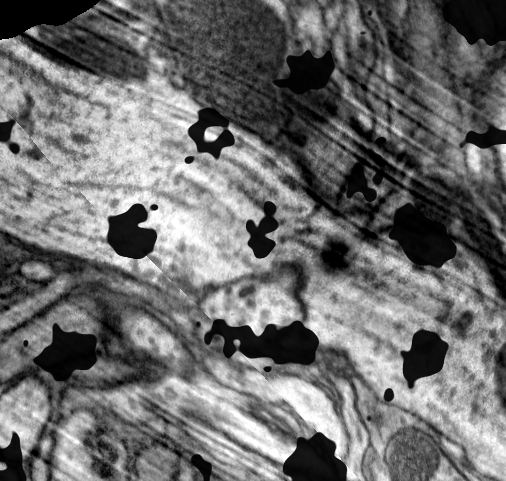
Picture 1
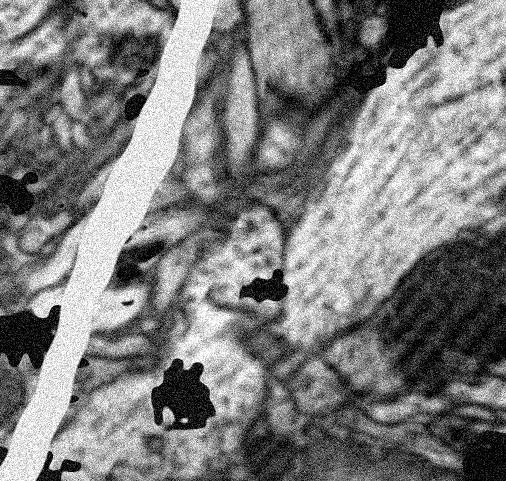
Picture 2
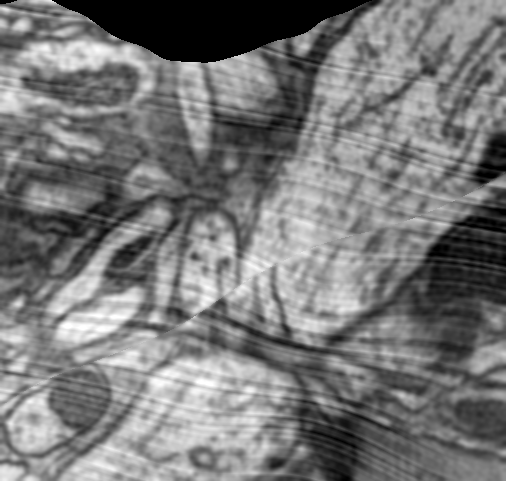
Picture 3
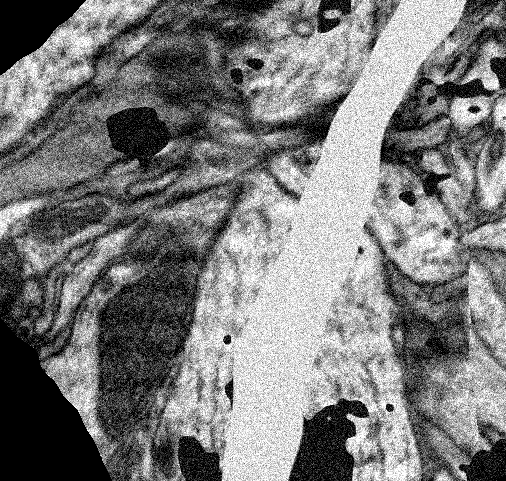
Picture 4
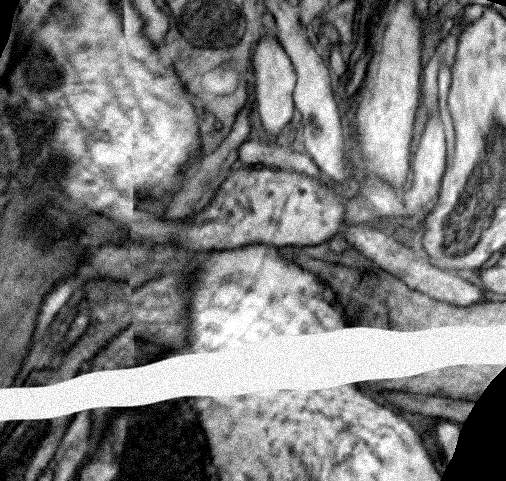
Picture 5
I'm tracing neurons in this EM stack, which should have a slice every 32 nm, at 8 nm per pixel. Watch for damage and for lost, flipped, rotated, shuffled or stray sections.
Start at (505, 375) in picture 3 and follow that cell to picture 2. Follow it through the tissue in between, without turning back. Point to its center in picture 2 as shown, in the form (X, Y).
(476, 412)

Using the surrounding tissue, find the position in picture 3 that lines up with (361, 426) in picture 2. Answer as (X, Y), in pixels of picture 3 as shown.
(397, 416)

